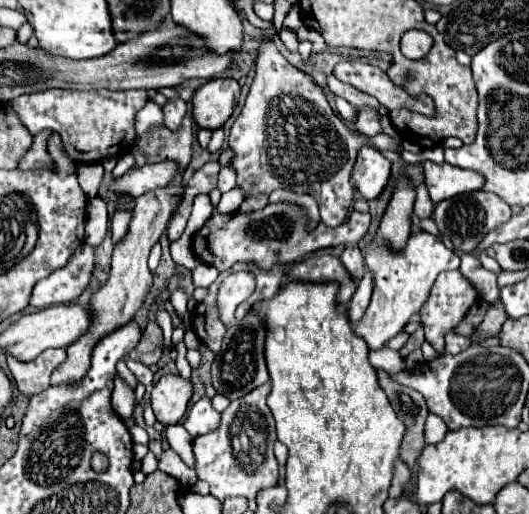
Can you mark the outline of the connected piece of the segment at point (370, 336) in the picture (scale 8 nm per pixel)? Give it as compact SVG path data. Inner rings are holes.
M416 231L410 235L406 247L400 251L388 249L388 243L368 245L364 263L374 275L374 293L364 317L360 319L360 323L354 325L354 333L358 337L364 337L370 349L380 349L388 339L392 339L404 329L404 325L414 313L420 311L426 297L430 295L438 273L460 267L460 257L446 249L444 243L428 231Z

